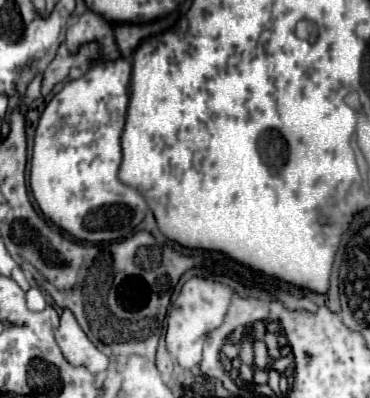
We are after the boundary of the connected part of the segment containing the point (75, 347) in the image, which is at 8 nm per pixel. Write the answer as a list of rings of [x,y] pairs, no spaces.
[[[64,310],[60,316],[60,328],[56,330],[56,342],[72,366],[84,366],[92,374],[100,374],[108,368],[108,356],[102,354],[82,332],[74,314]]]

